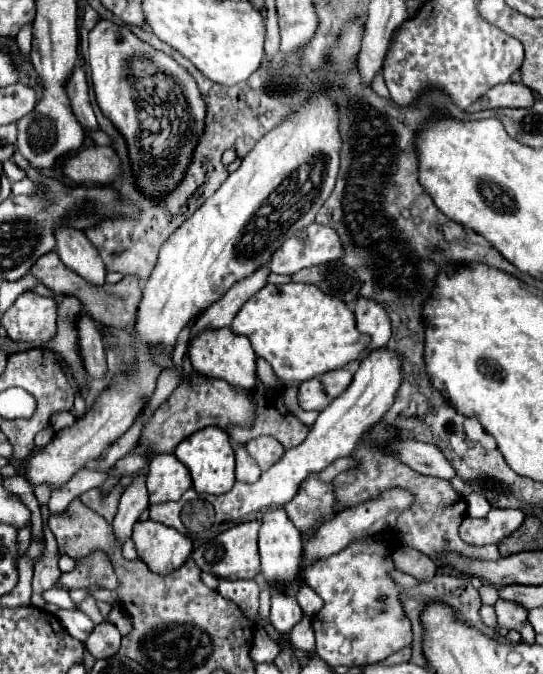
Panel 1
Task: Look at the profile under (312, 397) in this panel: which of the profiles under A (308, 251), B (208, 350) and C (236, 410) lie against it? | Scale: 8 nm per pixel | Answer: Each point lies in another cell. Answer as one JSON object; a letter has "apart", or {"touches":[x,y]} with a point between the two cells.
{"A":"apart","B":"apart","C":"apart"}

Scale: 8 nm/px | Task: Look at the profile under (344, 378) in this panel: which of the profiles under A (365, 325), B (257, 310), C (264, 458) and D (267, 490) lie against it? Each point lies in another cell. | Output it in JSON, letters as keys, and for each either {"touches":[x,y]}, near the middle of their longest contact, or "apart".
{"A":"apart","B":{"touches":[333,369]},"C":"apart","D":{"touches":[347,387]}}

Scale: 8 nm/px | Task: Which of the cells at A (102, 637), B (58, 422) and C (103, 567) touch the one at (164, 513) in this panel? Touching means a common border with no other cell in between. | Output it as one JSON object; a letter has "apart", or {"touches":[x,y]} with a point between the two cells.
{"A":"apart","B":"apart","C":"apart"}

